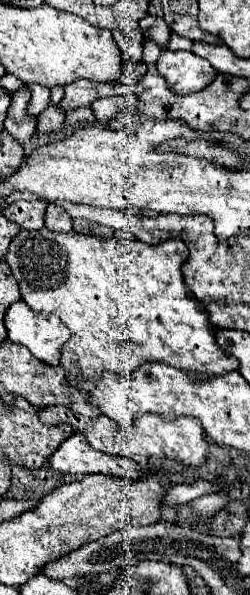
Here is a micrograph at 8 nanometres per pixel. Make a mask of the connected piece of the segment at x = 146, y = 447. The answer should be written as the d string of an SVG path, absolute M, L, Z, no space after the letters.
M62 405L42 407L42 409L38 409L38 417L46 425L58 425L58 423L72 425L82 435L86 435L88 443L92 443L94 449L110 453L110 455L122 455L122 457L130 457L130 459L138 459L138 457L176 459L182 465L192 465L192 467L202 465L208 455L206 435L200 427L200 421L196 421L192 417L176 417L174 421L170 421L166 417L160 417L158 413L144 413L138 417L138 421L134 425L128 427L128 425L120 425L104 415L96 417L96 419L88 419Z

